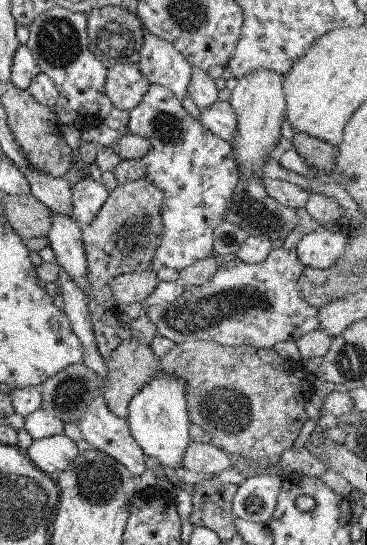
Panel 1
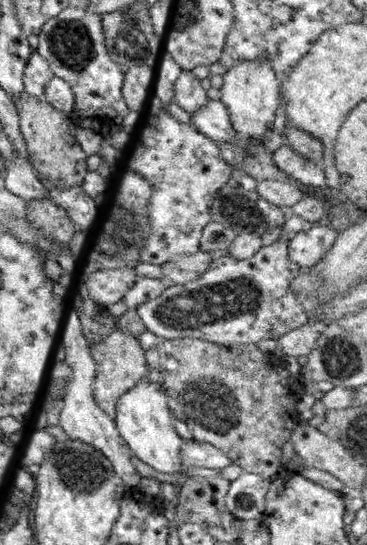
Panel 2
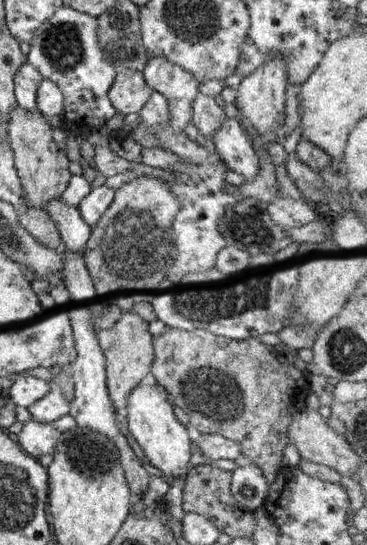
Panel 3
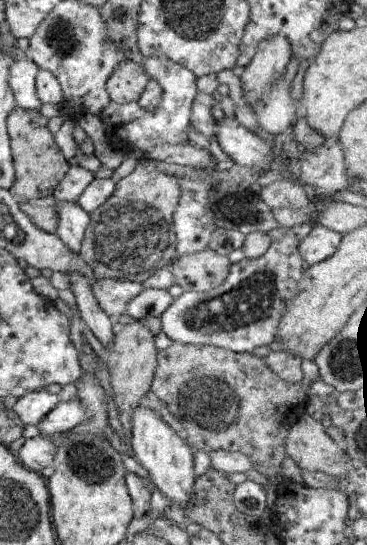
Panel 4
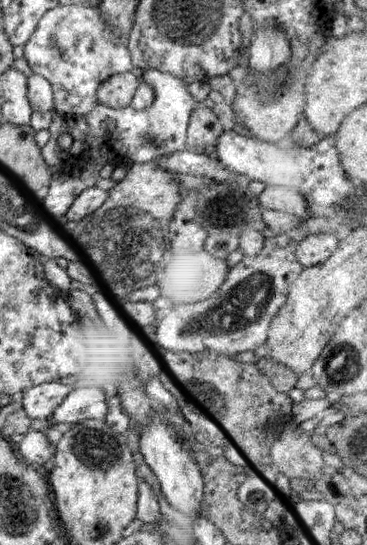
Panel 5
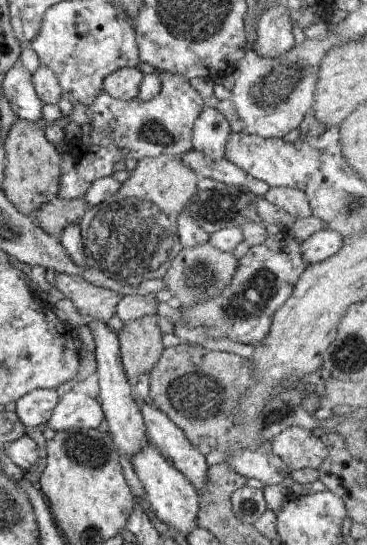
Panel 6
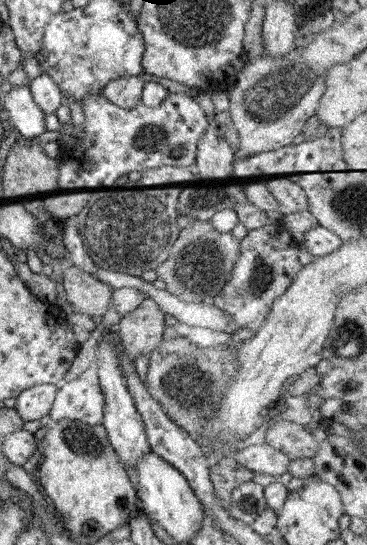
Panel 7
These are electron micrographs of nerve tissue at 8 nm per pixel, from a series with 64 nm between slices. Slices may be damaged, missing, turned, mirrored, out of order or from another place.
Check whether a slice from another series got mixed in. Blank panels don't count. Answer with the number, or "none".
none

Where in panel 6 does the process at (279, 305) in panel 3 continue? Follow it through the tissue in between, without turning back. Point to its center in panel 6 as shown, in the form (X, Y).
(267, 276)

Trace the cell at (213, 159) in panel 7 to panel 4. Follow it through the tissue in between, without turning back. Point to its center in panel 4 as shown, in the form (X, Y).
(207, 113)

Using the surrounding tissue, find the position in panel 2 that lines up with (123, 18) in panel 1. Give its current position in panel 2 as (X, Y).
(136, 22)

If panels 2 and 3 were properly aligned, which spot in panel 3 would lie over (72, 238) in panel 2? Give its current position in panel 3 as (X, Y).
(57, 245)

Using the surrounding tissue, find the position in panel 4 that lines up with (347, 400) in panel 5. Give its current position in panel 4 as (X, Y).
(354, 393)

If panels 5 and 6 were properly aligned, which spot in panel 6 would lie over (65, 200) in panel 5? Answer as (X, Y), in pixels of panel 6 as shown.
(78, 188)

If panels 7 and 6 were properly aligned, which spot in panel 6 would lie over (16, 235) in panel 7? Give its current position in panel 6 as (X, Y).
(18, 247)

